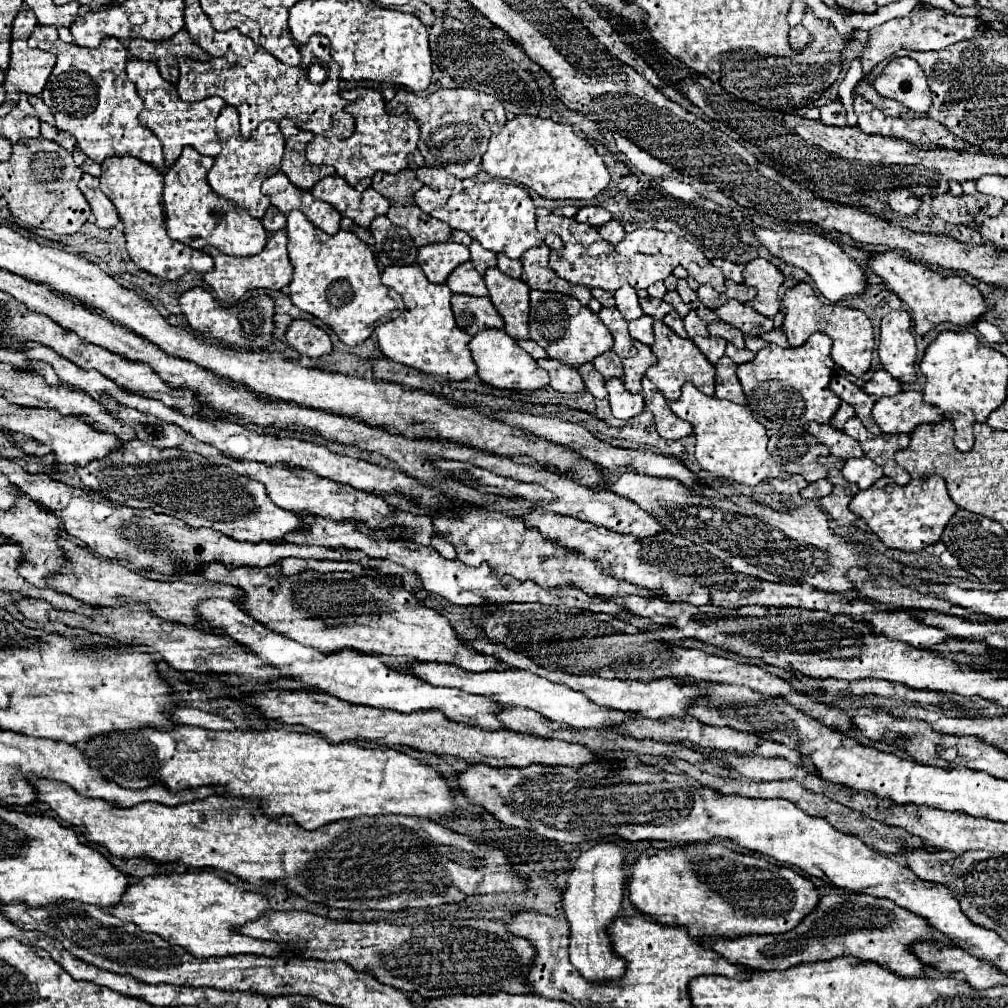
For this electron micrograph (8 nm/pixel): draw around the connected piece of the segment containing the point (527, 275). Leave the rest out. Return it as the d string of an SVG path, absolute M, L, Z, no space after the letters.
M537 246L531 248L523 254L523 282L529 284L533 290L543 290L543 292L561 292L567 296L577 298L583 306L589 306L591 292L587 286L581 284L569 284L555 276L555 272L549 270L549 248L547 246Z

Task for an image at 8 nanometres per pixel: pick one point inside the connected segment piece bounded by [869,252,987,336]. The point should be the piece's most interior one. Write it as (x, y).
(933, 297)

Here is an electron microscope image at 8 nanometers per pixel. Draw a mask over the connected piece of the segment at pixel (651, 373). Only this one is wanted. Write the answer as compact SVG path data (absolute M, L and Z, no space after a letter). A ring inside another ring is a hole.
M655 320L655 344L651 346L653 354L659 358L659 362L647 370L649 380L663 392L663 396L669 402L675 402L681 396L681 386L685 382L695 384L703 394L713 396L715 394L715 366L705 360L705 356L699 352L699 348L685 338L679 338L669 326L665 326L661 320Z

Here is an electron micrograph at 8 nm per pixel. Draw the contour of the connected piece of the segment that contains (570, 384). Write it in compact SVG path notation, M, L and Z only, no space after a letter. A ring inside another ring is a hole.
M551 358L539 360L537 364L543 370L549 372L549 376L551 376L551 388L553 390L565 392L565 394L581 394L581 392L585 392L585 384L583 384L577 368L559 364L557 360L551 360Z

